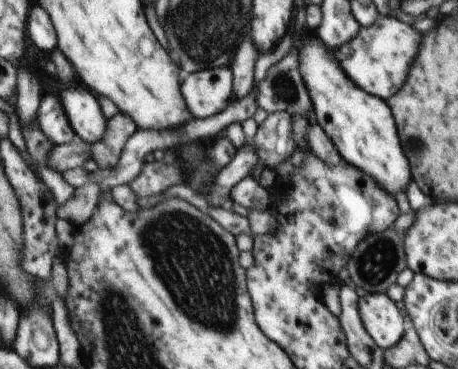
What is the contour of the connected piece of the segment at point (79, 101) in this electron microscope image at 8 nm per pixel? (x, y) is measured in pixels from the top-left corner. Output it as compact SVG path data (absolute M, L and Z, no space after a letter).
M72 88L56 93L63 101L63 107L67 113L71 127L75 129L77 137L89 144L97 143L107 134L108 120L102 114L102 108L92 92L84 88Z

